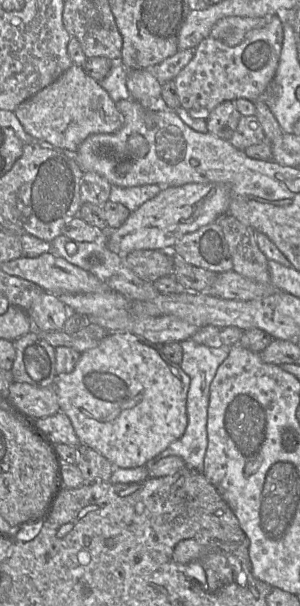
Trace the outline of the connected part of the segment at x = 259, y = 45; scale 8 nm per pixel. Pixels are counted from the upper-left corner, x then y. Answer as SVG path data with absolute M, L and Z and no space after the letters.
M278 16L269 17L267 24L249 31L236 46L206 37L194 50L190 62L173 80L180 106L191 117L206 121L210 112L226 100L244 98L254 102L264 97L275 76L282 44L283 23Z

